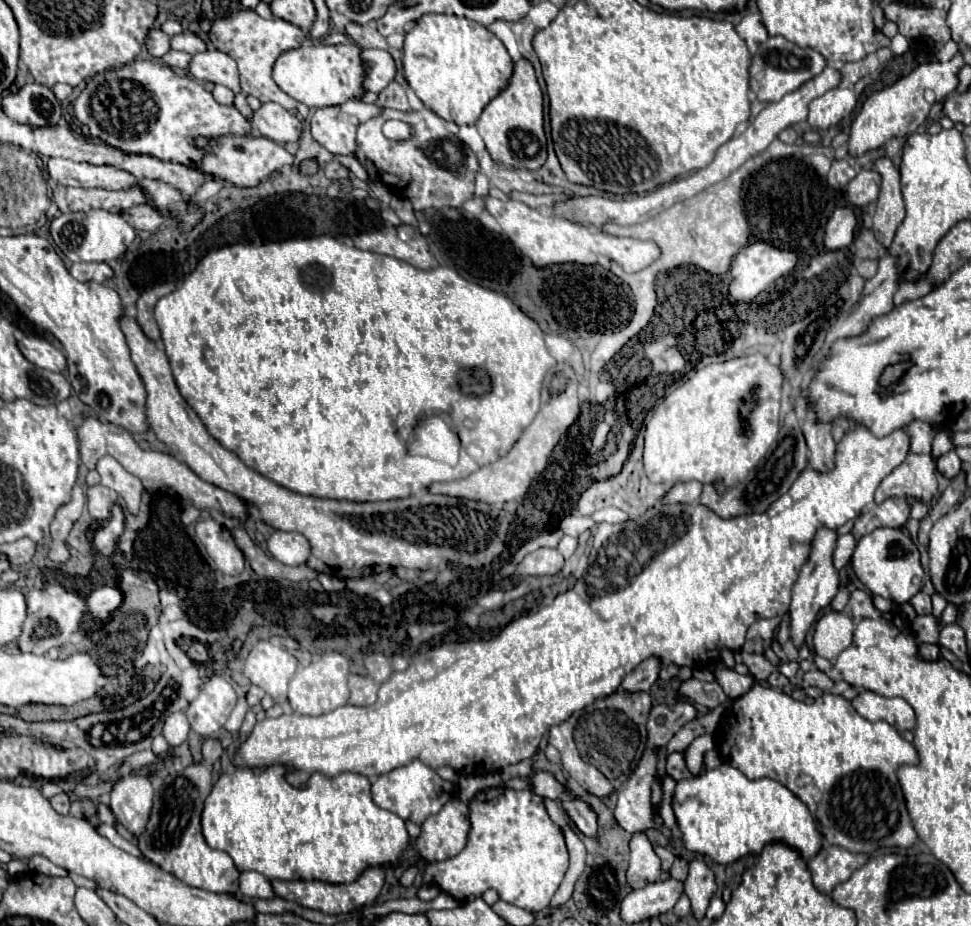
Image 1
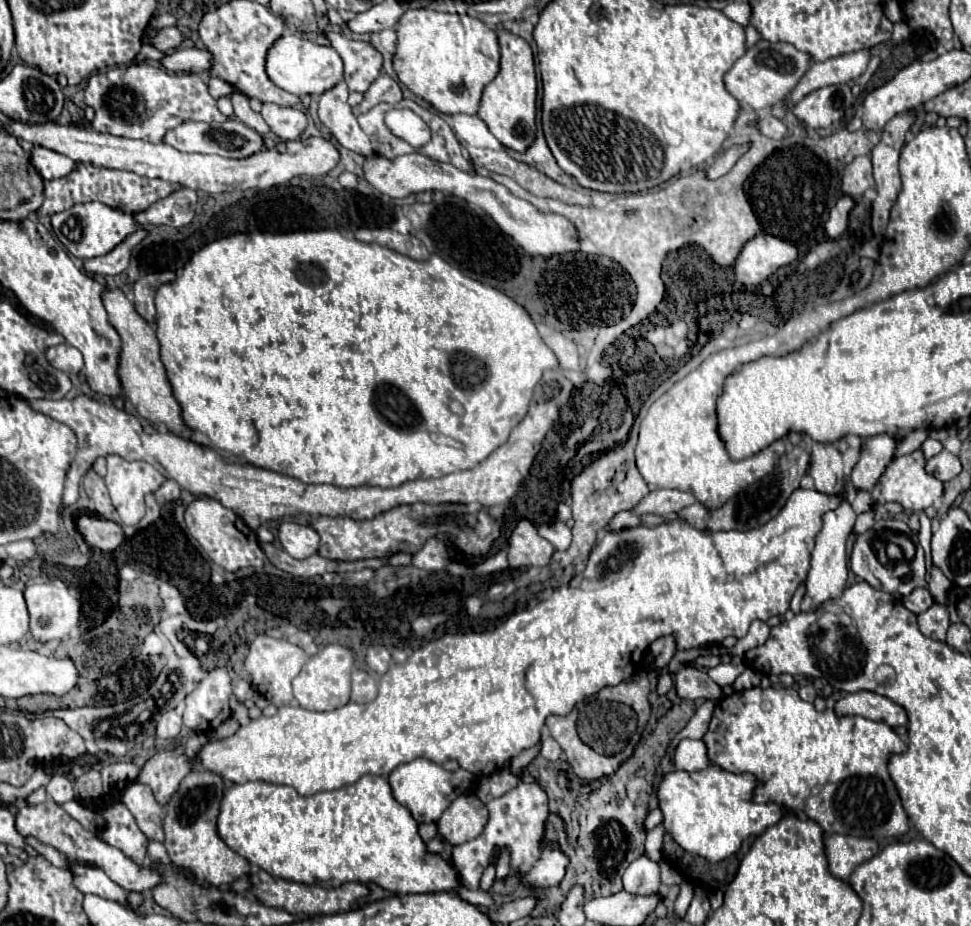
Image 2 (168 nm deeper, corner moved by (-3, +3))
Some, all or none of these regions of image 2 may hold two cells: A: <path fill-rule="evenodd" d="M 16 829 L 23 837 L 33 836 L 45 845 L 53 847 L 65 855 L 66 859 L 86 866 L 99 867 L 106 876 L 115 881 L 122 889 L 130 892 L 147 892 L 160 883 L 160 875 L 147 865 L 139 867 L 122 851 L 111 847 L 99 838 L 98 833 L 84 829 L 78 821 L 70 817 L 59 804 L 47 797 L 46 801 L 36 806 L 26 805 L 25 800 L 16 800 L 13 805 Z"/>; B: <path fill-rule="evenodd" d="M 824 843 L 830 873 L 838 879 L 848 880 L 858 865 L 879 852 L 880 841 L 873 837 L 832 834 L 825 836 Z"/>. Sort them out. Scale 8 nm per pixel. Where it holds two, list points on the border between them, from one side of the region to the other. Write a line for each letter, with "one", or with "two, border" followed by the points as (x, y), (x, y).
A: one
B: one

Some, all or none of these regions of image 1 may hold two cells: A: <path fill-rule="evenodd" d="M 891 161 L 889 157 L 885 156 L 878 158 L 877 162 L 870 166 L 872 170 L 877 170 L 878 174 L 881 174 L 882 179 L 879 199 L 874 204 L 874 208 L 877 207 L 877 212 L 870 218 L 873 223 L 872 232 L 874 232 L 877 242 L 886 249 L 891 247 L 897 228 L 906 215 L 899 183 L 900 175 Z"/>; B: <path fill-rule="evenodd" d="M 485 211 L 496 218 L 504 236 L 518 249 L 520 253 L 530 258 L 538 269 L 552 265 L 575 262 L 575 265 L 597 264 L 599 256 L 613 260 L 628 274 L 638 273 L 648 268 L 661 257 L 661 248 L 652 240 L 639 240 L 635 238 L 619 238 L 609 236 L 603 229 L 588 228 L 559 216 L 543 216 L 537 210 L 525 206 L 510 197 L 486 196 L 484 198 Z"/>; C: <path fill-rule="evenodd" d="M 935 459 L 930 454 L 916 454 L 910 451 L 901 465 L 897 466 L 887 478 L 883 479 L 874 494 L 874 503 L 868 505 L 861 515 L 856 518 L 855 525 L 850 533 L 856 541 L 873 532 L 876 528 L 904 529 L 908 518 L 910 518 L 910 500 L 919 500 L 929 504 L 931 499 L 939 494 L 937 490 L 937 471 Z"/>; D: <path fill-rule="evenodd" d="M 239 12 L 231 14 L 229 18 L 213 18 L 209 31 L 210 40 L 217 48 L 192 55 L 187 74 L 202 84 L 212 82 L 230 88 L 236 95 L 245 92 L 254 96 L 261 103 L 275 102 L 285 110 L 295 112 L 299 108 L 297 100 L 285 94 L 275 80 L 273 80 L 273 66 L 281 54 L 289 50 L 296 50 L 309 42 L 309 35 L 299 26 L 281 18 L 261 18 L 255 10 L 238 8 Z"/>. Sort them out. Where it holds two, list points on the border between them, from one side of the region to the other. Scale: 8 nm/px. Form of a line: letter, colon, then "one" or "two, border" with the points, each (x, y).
A: one
B: one
C: two, border (909, 500), (906, 497), (892, 495), (880, 502), (874, 503)
D: two, border (217, 50), (219, 49), (226, 53), (236, 64), (241, 91)

